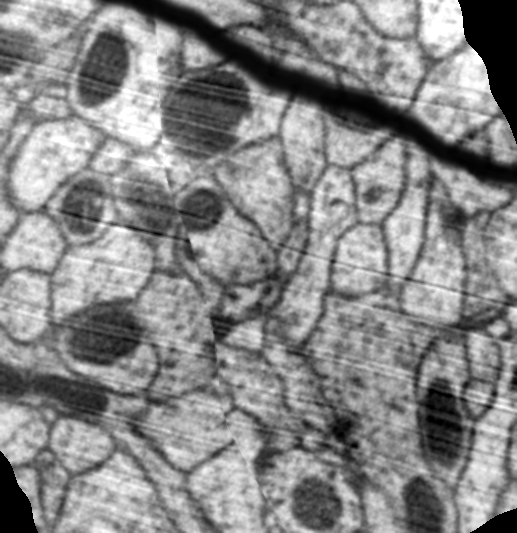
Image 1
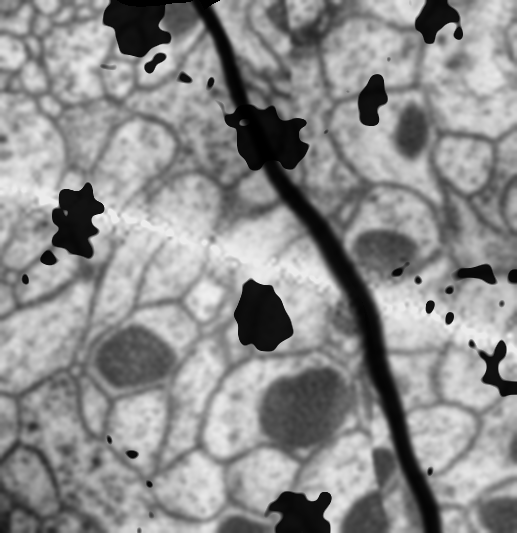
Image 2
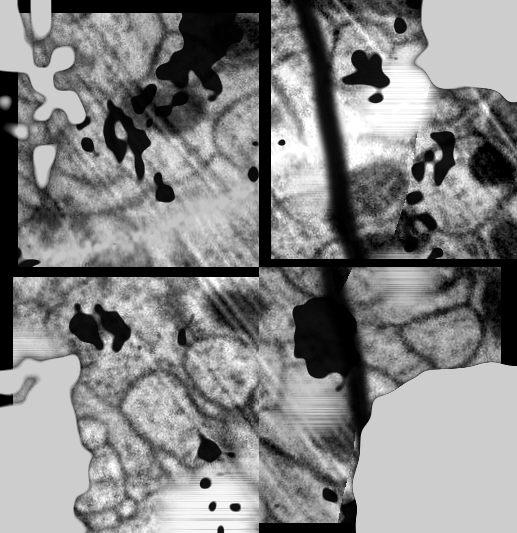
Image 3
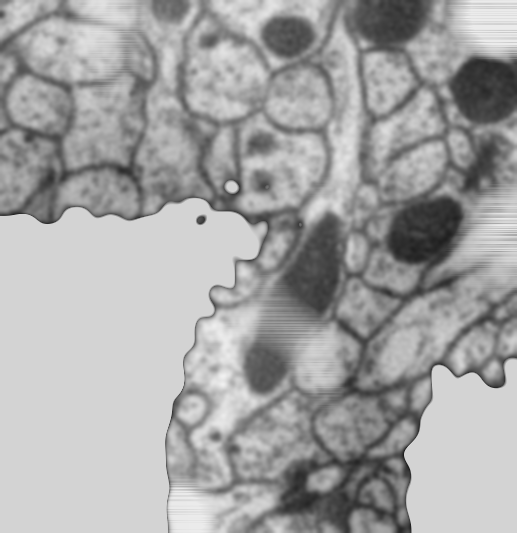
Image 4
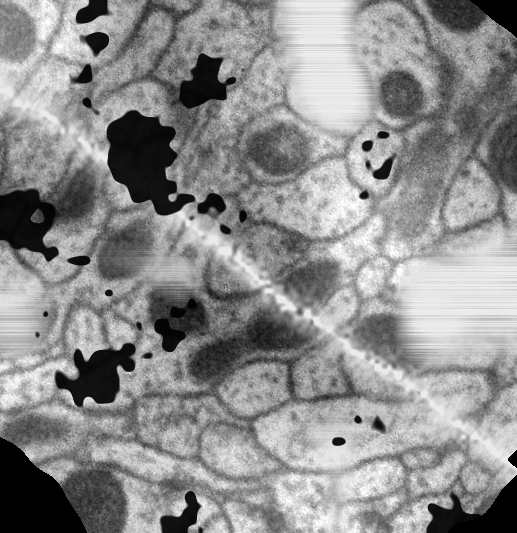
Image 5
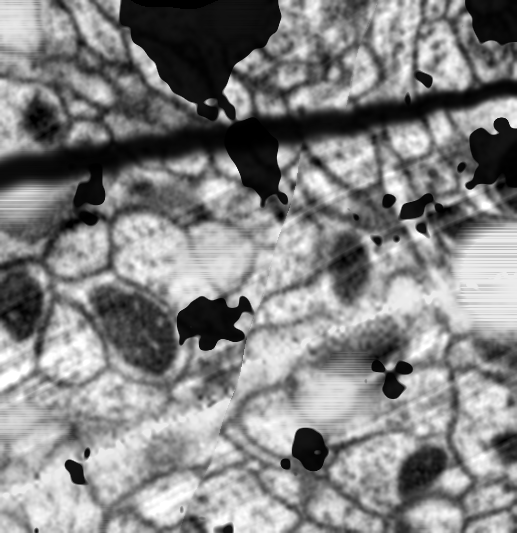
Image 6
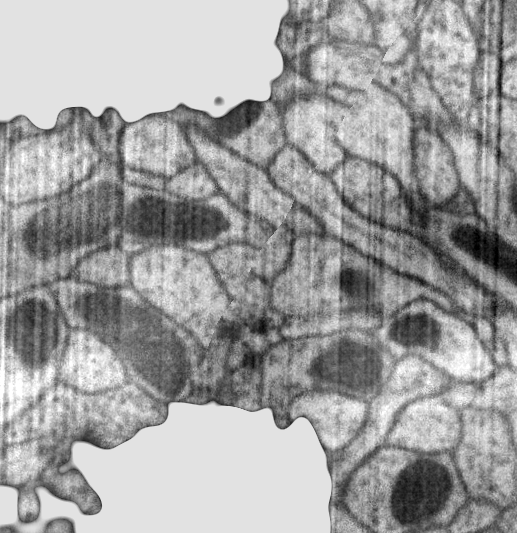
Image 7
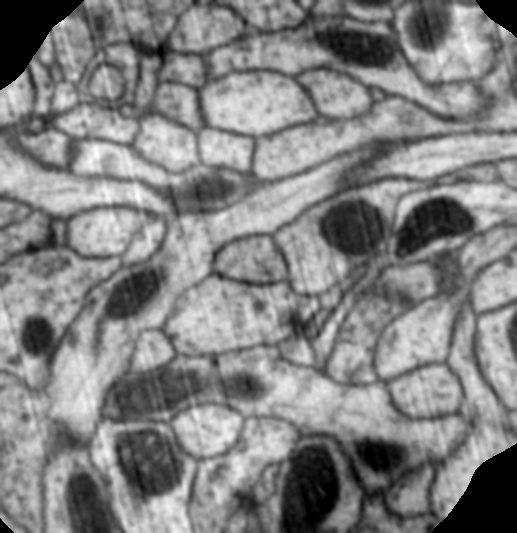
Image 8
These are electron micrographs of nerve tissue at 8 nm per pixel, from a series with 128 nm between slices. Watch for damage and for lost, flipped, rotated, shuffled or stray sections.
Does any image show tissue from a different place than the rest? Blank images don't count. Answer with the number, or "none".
none

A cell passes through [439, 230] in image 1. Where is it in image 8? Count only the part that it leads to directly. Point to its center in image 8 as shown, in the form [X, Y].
[338, 94]

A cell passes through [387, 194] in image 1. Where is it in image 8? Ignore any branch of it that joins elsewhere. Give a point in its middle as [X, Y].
[222, 149]

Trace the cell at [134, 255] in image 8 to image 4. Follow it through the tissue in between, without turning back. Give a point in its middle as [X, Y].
[356, 247]

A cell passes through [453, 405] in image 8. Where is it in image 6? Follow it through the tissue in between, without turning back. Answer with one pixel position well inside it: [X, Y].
[272, 419]

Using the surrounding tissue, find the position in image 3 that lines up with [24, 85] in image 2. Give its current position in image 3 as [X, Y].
[96, 523]

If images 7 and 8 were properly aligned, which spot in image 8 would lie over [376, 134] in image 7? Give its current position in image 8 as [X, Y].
[256, 107]

